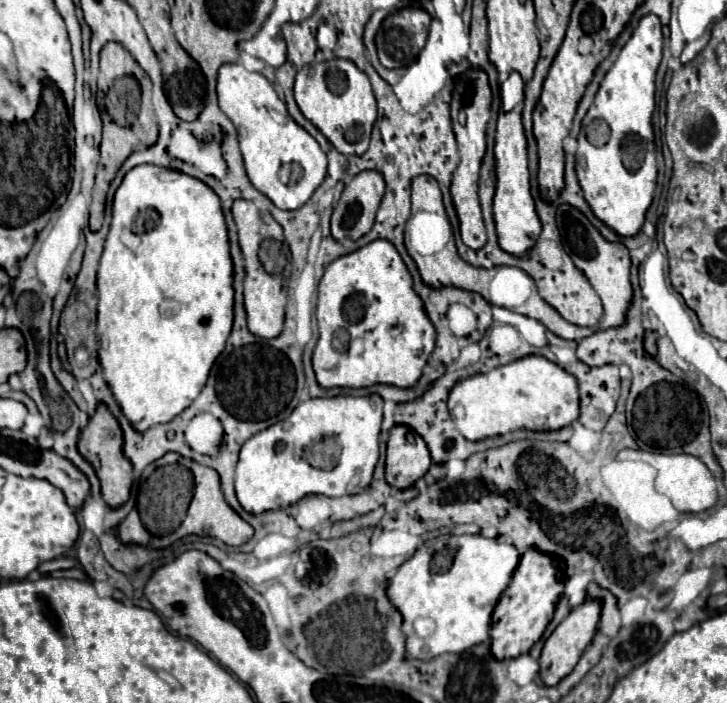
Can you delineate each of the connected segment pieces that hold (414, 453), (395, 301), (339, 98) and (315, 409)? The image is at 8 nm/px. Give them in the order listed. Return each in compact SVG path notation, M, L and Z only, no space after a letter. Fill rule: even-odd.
M394 426L386 450L386 482L398 490L414 486L432 466L428 458L430 452L414 430L408 426Z
M374 240L326 268L314 316L320 336L312 364L322 388L368 388L374 384L412 388L434 350L434 326L412 290L406 264L388 240Z
M330 60L304 66L296 74L294 98L302 114L342 154L354 156L368 150L370 132L376 122L376 100L368 76L350 60Z
M372 394L372 396L358 396L358 398L356 398L356 396L308 398L308 400L300 402L300 404L294 408L294 412L292 412L286 420L282 420L282 422L278 422L278 424L274 424L274 426L262 430L262 432L254 434L254 436L242 446L242 450L240 450L240 460L238 460L238 466L236 466L236 496L238 496L240 506L242 506L246 512L250 512L250 514L262 514L262 512L268 512L268 510L288 508L290 504L298 502L300 498L304 498L304 496L308 496L308 494L330 496L330 498L334 498L334 496L344 496L344 494L360 494L360 490L364 490L364 486L368 486L368 482L372 482L372 472L374 472L374 466L376 466L376 462L378 462L379 459L378 456L380 456L380 454L378 454L380 424L382 424L382 398L380 398L378 394Z

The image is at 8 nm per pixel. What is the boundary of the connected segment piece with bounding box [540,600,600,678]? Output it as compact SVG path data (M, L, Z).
M586 600L584 604L574 608L544 642L540 666L548 666L548 672L556 678L568 676L590 644L596 632L598 618L600 604L594 600Z

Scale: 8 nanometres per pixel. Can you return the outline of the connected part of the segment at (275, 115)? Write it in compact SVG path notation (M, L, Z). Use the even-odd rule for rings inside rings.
M224 64L218 72L216 90L218 90L220 110L232 120L232 124L238 130L238 142L250 182L264 196L268 196L280 210L296 210L302 204L306 204L326 176L326 164L328 164L326 154L320 150L318 142L288 116L286 104L278 98L274 86L260 72L250 72L240 64Z

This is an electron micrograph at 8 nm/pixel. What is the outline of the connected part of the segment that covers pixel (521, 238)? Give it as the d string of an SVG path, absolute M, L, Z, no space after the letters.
M523 103L518 104L512 112L500 111L496 128L496 196L494 196L494 222L498 230L506 230L506 242L510 246L510 254L522 256L526 250L534 246L540 236L542 224L538 220L534 200L530 194L530 172L526 158L526 138L522 128Z

